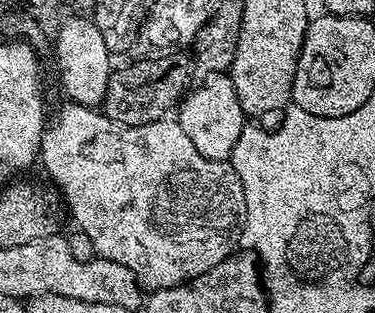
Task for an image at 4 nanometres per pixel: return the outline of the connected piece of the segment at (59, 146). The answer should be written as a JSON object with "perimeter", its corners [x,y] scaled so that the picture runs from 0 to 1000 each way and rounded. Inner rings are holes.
{"perimeter":[[[181,326],[179,345],[157,367],[157,409],[149,419],[117,415],[115,447],[104,466],[104,508],[120,543],[136,556],[149,591],[168,607],[179,649],[189,668],[189,687],[200,712],[232,748],[243,789],[267,827],[317,837],[339,850],[344,863],[365,872],[379,914],[392,923],[429,917],[467,917],[475,904],[499,904],[509,891],[536,885],[557,872],[579,847],[589,847],[603,827],[629,812],[627,786],[640,786],[648,760],[648,719],[659,709],[659,658],[653,655],[653,604],[643,591],[643,565],[616,537],[613,518],[592,508],[560,508],[515,466],[515,450],[493,438],[493,412],[472,387],[453,377],[424,380],[416,393],[387,399],[333,399],[331,393],[299,393],[296,380],[277,367],[272,351],[243,342],[219,342],[211,329]]]}

